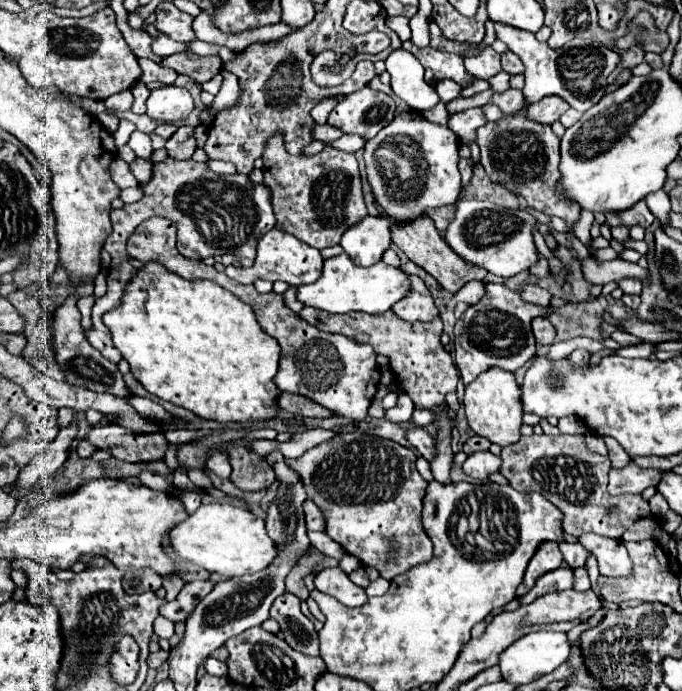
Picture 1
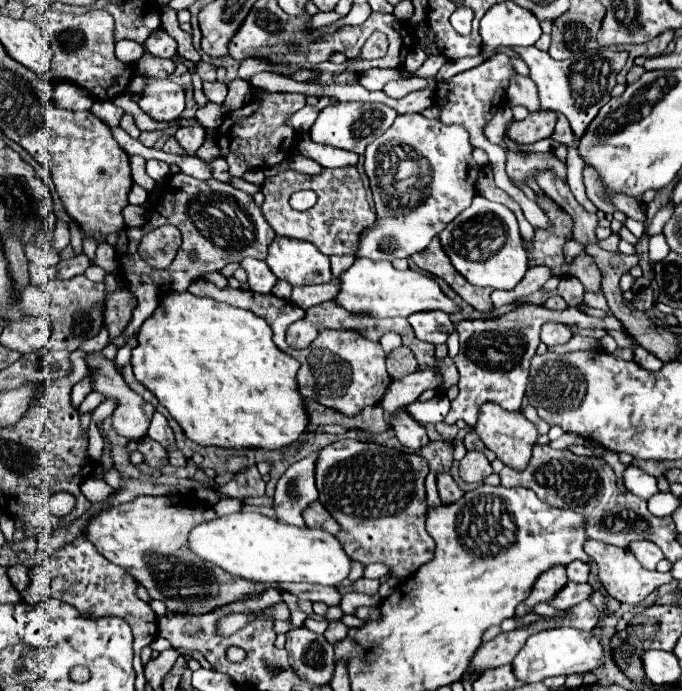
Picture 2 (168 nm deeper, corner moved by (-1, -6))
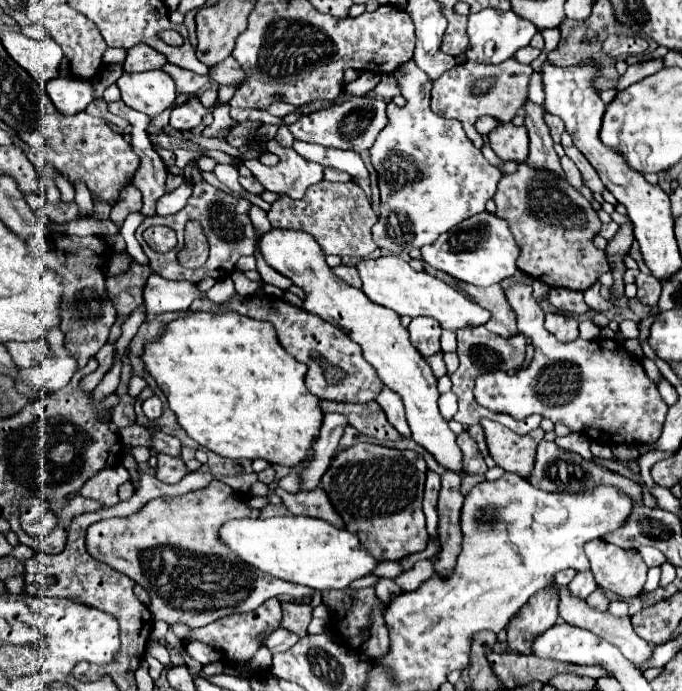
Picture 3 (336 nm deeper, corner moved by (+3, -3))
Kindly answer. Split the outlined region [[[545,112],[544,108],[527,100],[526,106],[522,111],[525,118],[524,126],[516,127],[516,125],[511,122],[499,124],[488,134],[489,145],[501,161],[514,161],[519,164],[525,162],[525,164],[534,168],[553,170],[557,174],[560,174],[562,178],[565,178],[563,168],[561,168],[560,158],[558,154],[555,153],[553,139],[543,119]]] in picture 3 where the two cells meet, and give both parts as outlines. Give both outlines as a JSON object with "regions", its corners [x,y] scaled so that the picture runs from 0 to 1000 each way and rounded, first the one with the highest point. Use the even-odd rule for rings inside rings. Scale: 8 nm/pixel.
{"regions":[[[[777,145],[771,146],[771,153],[765,164],[770,171],[768,184],[773,185],[777,214],[770,237],[783,243],[811,246],[821,252],[824,258],[828,258],[821,229],[814,221],[811,201],[796,172],[799,162],[798,156],[782,151]]],[[[752,178],[732,179],[716,194],[717,210],[735,233],[768,236],[776,224],[773,185]]]]}

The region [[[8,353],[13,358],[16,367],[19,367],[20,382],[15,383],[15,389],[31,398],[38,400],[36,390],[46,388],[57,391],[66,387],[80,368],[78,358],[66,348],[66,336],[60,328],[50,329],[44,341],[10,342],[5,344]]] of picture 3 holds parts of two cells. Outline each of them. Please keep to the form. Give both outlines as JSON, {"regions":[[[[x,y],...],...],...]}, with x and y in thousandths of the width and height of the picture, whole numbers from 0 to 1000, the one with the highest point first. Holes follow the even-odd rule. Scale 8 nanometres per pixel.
{"regions":[[[[88,475],[73,476],[73,480],[67,485],[67,499],[70,501],[70,515],[51,531],[29,533],[29,553],[22,554],[22,563],[34,569],[35,573],[45,576],[47,580],[56,579],[56,573],[53,573],[53,564],[56,563],[66,560],[84,566],[97,560],[117,533],[111,514],[97,504],[97,486]]],[[[67,492],[45,495],[15,495],[7,498],[12,511],[19,518],[23,531],[44,533],[62,525],[70,515]]]]}

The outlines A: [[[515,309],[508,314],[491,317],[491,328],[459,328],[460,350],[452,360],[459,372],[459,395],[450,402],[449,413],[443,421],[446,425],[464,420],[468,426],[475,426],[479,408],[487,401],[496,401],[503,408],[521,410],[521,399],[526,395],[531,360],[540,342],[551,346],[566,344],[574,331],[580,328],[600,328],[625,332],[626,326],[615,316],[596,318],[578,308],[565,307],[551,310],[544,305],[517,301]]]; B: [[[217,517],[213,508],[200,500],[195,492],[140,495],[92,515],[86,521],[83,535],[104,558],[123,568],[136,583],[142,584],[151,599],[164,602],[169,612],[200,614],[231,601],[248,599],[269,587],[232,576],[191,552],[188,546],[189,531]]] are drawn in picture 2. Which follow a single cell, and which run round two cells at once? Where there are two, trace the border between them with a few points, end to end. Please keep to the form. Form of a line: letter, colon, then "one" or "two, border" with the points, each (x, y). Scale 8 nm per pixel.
A: two, border (575, 330), (564, 323), (547, 321), (539, 329), (540, 341)
B: one

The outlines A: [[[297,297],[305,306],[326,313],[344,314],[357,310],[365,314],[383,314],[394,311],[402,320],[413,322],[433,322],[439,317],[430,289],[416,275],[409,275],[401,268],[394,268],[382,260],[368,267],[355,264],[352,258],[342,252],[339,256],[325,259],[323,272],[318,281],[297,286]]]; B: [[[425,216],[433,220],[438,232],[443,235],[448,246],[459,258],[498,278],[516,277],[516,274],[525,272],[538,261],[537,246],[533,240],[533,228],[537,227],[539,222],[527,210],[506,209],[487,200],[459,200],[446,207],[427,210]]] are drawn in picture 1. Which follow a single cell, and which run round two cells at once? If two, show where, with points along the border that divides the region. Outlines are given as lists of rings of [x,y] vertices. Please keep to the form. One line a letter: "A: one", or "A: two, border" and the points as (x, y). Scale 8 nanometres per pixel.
A: two, border (409, 275), (408, 278), (411, 285), (409, 293), (399, 299), (390, 308), (391, 310)
B: two, border (457, 203), (454, 215), (445, 227), (444, 235)

